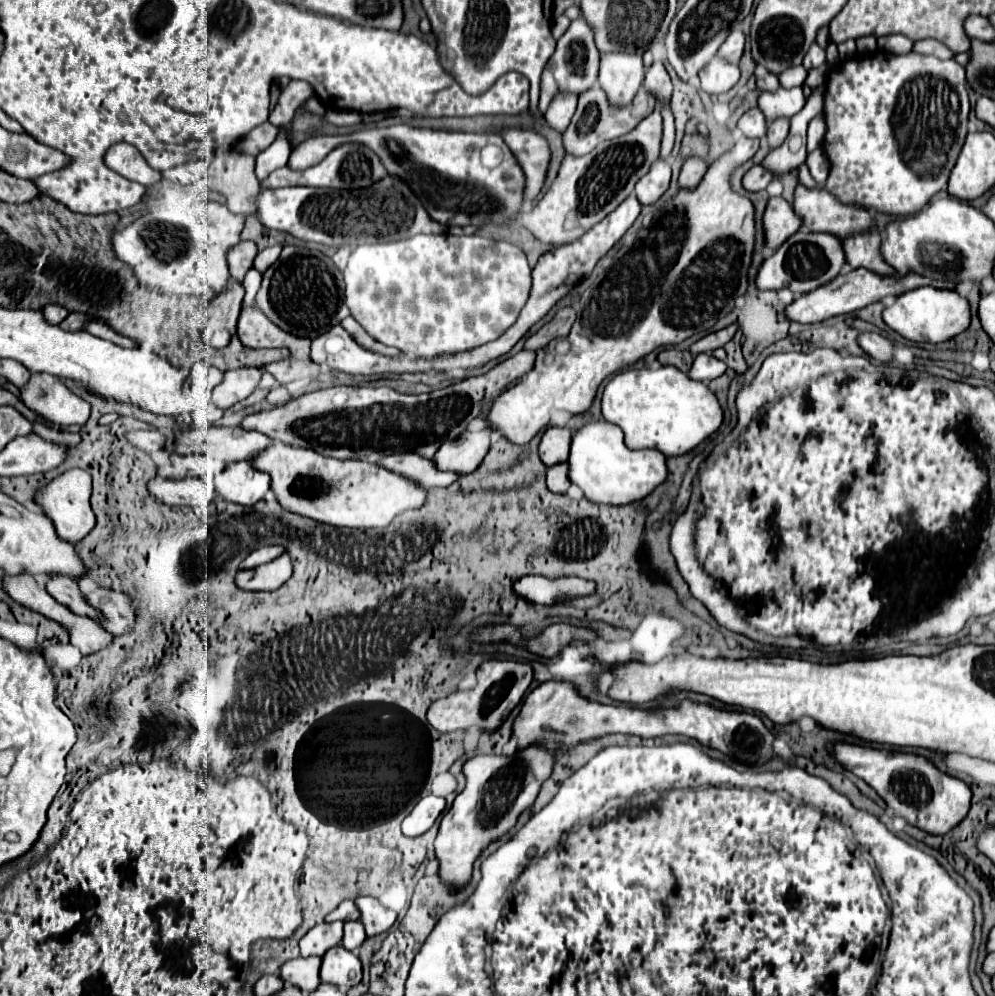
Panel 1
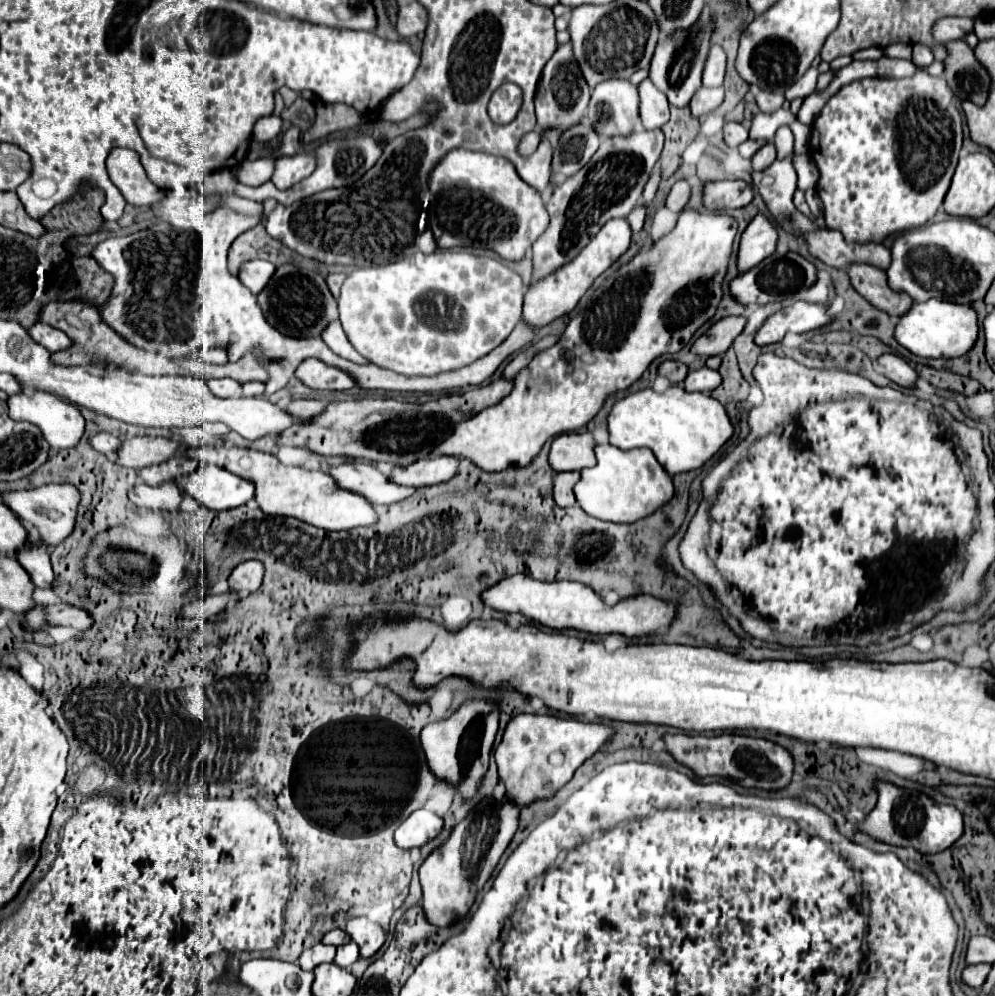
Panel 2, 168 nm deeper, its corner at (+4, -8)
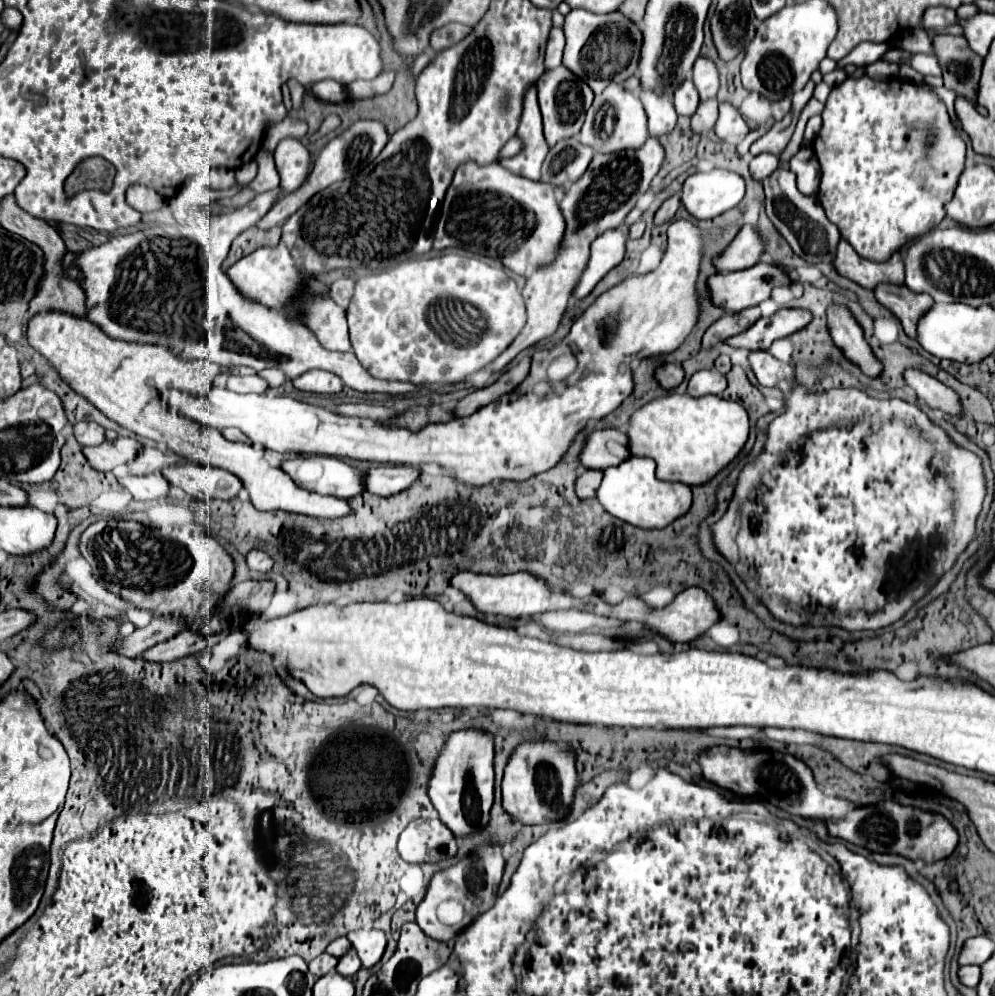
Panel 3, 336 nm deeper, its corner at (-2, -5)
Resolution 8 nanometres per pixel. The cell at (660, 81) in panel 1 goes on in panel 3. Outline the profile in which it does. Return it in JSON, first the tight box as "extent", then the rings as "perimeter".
{"extent":[640,92,676,136],"perimeter":[[[642,92],[640,100],[648,114],[648,132],[650,136],[664,136],[670,134],[676,126],[676,110],[668,96],[658,96],[656,92]]]}

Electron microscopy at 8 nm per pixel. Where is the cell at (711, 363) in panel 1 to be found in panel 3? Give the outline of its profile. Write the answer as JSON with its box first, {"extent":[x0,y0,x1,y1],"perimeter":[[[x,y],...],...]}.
{"extent":[688,370,726,396],"perimeter":[[[700,370],[688,382],[690,396],[706,396],[706,394],[722,394],[726,390],[726,376],[716,370]]]}

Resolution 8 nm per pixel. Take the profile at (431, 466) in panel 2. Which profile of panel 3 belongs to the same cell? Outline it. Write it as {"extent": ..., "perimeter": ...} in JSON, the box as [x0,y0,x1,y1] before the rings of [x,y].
{"extent":[364,466,418,496],"perimeter":[[[376,466],[364,470],[364,484],[368,484],[370,494],[390,496],[408,488],[416,476],[418,472],[408,466]]]}

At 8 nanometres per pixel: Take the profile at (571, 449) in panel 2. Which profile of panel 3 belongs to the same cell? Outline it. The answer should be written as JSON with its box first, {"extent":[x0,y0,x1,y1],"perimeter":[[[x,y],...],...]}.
{"extent":[580,428,632,470],"perimeter":[[[608,428],[608,430],[594,430],[588,436],[580,460],[582,460],[582,466],[586,468],[604,470],[608,466],[622,464],[628,456],[632,454],[628,448],[626,432]]]}

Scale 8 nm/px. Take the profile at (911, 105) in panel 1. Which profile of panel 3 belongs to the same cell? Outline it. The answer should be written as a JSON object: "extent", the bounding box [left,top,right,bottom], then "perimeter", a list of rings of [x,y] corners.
{"extent":[812,76,966,260],"perimeter":[[[868,76],[846,78],[832,88],[822,112],[822,130],[812,148],[822,168],[818,202],[828,220],[838,226],[842,238],[870,260],[888,260],[892,252],[942,222],[946,216],[944,206],[956,190],[966,156],[966,146],[956,136],[946,106],[932,90],[900,82],[900,78],[872,80]]]}

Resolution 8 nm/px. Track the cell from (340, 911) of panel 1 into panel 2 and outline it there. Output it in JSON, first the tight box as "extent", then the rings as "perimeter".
{"extent":[322,929,350,945],"perimeter":[[[334,929],[334,931],[328,931],[326,935],[324,935],[324,939],[322,939],[322,943],[328,943],[328,945],[344,945],[344,943],[348,943],[350,941],[350,935],[346,935],[346,931],[342,931],[342,929]]]}

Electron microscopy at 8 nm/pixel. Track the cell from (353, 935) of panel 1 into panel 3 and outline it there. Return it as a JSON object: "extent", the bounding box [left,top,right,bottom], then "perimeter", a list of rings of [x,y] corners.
{"extent":[336,950,362,978],"perimeter":[[[350,950],[346,956],[342,956],[342,958],[338,960],[336,972],[340,972],[340,974],[342,974],[342,976],[346,976],[346,978],[352,978],[360,968],[362,968],[360,958],[356,956],[356,952],[354,952],[354,950]]]}

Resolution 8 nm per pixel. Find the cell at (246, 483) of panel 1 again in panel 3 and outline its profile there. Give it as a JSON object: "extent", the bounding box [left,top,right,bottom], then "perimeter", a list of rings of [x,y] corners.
{"extent":[162,462,242,502],"perimeter":[[[186,462],[176,464],[172,468],[164,468],[162,474],[172,486],[182,488],[188,496],[202,502],[212,502],[216,498],[230,500],[242,490],[242,482],[234,474],[214,466]]]}

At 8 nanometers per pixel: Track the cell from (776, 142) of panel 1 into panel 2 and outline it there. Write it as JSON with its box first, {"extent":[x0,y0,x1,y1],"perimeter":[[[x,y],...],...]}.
{"extent":[752,143,776,171],"perimeter":[[[766,143],[766,145],[760,147],[760,151],[752,157],[752,169],[754,169],[754,171],[762,171],[762,169],[766,169],[774,159],[776,159],[776,147],[774,147],[774,143]]]}

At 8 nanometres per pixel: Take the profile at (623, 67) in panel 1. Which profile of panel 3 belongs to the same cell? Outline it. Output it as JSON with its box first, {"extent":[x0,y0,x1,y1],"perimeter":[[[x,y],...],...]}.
{"extent":[580,84,648,152],"perimeter":[[[610,84],[598,94],[586,112],[586,122],[580,130],[580,142],[588,144],[594,152],[620,152],[624,148],[640,148],[648,138],[646,112],[638,96],[624,90],[620,84]]]}

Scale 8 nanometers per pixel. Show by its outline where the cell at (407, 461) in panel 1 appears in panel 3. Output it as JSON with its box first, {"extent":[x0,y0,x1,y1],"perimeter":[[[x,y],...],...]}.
{"extent":[280,456,364,498],"perimeter":[[[306,456],[280,462],[280,468],[300,486],[316,494],[352,498],[364,492],[362,474],[338,458]]]}

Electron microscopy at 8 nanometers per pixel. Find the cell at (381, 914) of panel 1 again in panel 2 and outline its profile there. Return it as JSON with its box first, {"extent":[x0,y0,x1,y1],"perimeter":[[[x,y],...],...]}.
{"extent":[346,917,386,957],"perimeter":[[[366,917],[350,919],[350,923],[346,925],[346,933],[352,937],[354,943],[358,943],[362,957],[372,957],[386,941],[386,931]]]}

